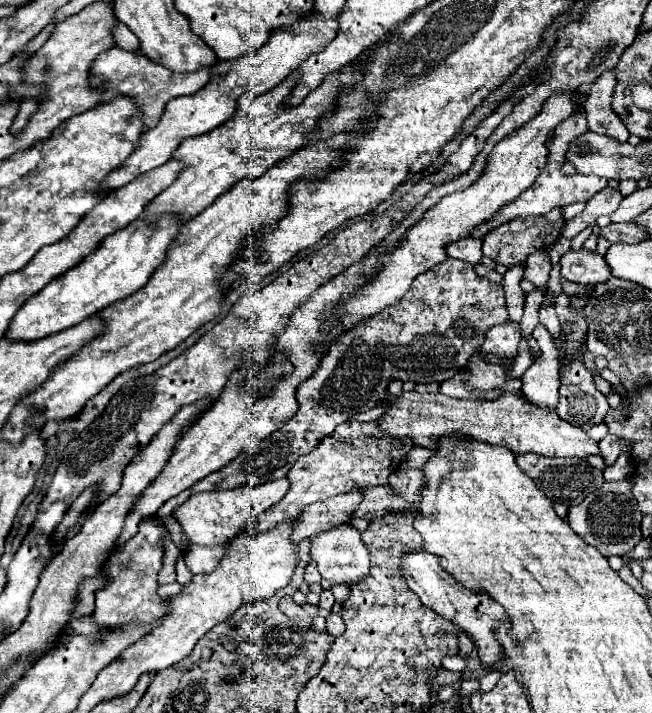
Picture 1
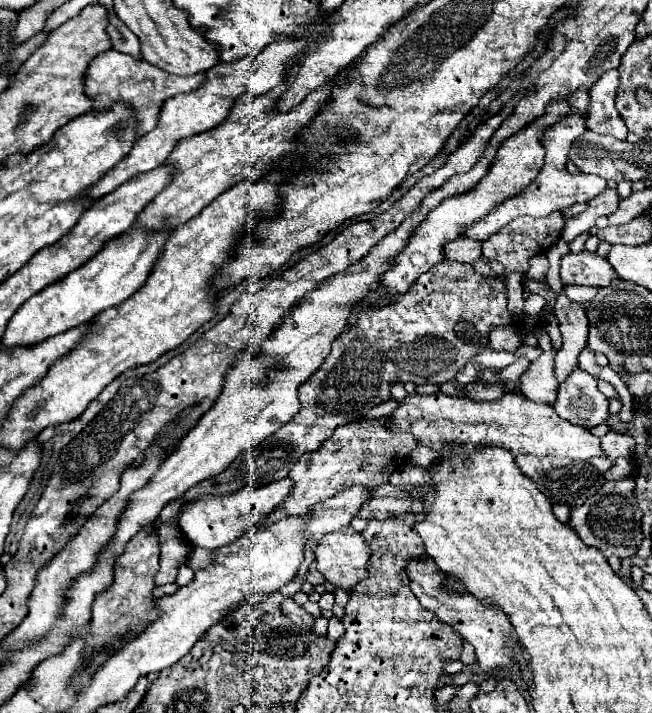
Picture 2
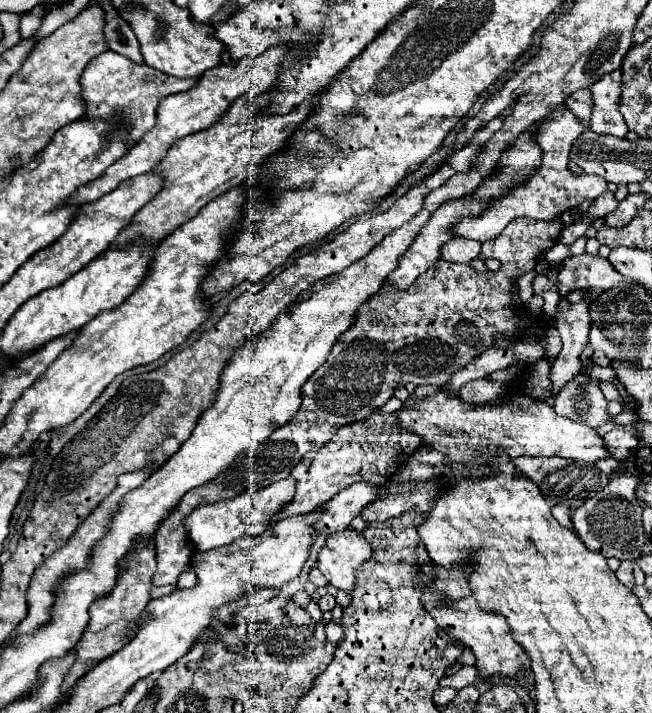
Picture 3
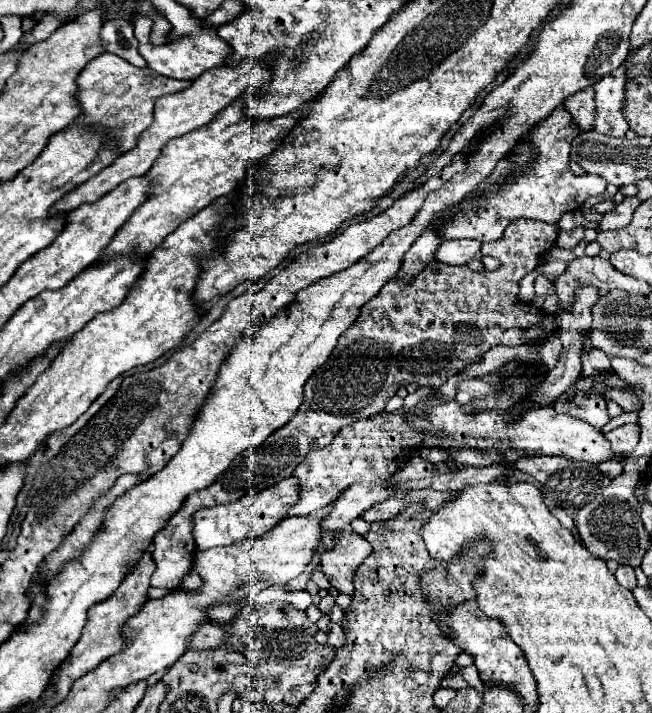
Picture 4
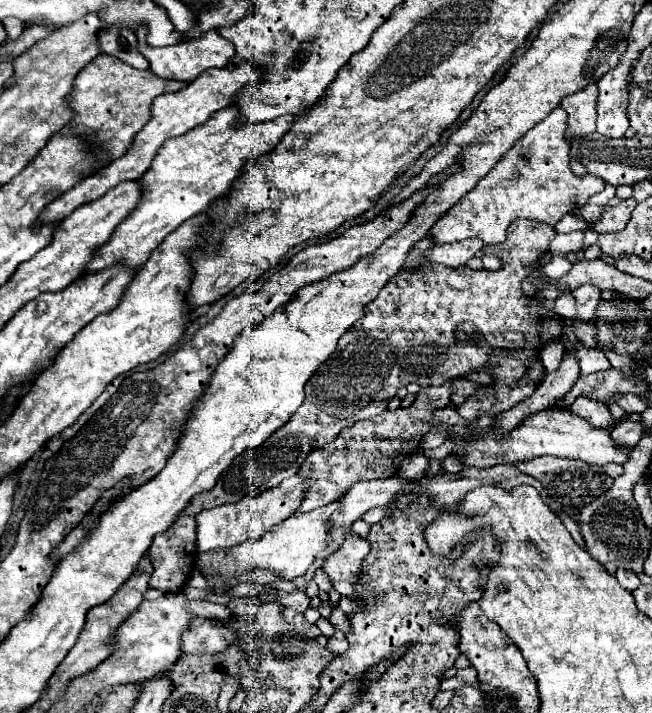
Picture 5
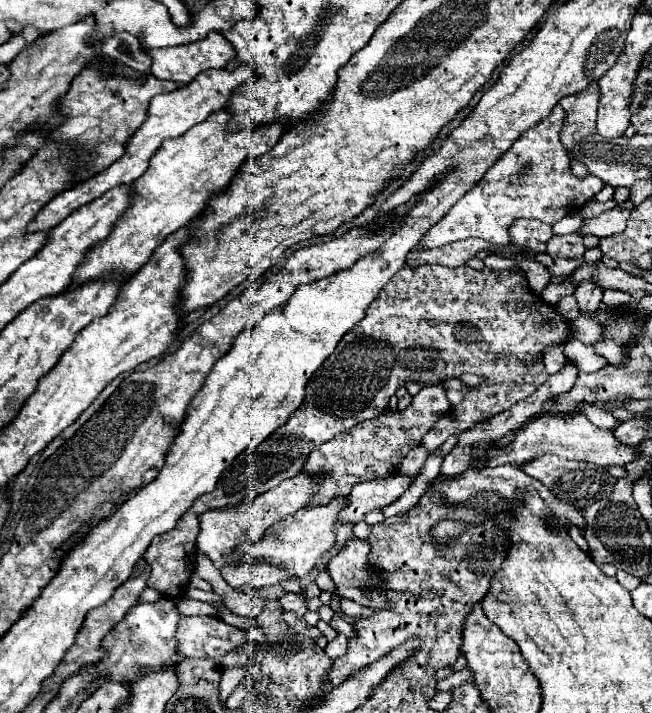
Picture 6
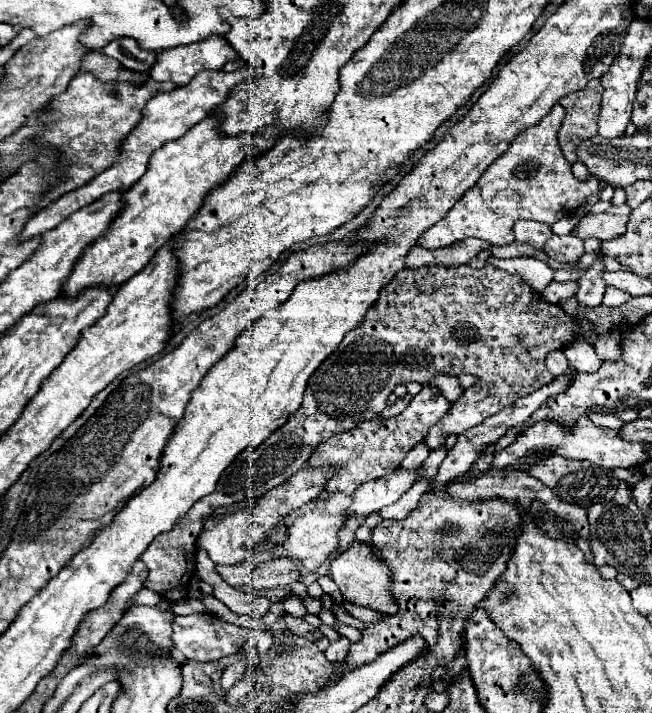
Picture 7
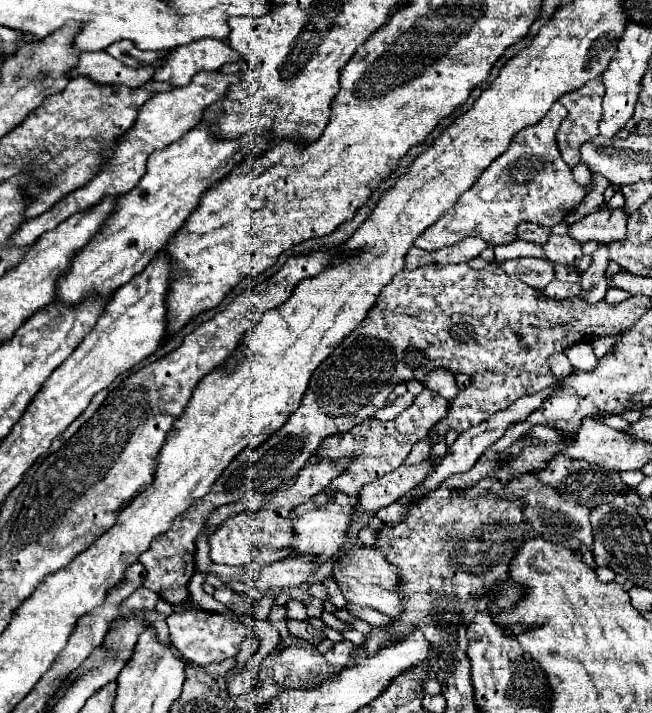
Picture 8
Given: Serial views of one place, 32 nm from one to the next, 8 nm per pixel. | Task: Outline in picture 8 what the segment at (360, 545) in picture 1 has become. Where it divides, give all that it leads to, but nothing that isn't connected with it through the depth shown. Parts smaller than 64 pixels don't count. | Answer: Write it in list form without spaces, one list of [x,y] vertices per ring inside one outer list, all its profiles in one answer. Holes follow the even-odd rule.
[[[354,546],[348,550],[338,562],[334,562],[334,574],[332,578],[340,586],[344,598],[356,606],[356,608],[374,608],[382,614],[388,614],[390,618],[398,618],[404,606],[400,604],[400,598],[396,594],[396,568],[386,562],[386,558],[370,546]]]

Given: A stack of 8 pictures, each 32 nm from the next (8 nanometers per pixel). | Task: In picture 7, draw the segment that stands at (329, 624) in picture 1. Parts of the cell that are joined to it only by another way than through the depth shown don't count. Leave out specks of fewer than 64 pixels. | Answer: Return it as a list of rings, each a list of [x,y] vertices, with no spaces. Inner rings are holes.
[[[340,636],[338,640],[334,640],[334,642],[330,642],[330,646],[326,648],[326,658],[330,660],[330,662],[340,662],[340,660],[344,660],[346,658],[346,654],[348,654],[348,644],[350,644],[350,640],[348,638],[344,638],[344,636]]]

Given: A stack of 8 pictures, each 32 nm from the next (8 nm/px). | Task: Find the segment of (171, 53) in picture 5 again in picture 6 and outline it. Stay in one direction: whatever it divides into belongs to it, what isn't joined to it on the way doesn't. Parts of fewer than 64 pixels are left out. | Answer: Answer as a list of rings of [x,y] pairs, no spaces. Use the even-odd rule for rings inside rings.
[[[210,32],[204,40],[174,46],[174,48],[146,48],[144,50],[152,58],[152,74],[160,80],[174,80],[178,84],[188,84],[192,82],[200,72],[208,68],[224,68],[230,58],[236,56],[232,44],[220,34],[220,32]]]

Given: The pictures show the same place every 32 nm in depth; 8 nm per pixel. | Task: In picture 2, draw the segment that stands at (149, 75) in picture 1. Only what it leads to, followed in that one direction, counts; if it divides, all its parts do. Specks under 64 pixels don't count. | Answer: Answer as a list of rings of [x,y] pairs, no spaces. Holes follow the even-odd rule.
[[[112,48],[96,56],[88,66],[86,88],[88,88],[88,94],[94,98],[92,110],[104,110],[114,102],[130,104],[136,110],[138,136],[142,136],[158,124],[162,104],[168,98],[194,92],[196,88],[200,88],[200,84],[204,84],[204,80],[206,80],[206,72],[198,72],[196,76],[172,76],[170,72],[164,72],[162,68],[156,68],[154,64],[144,62],[144,58],[132,58],[130,54],[124,54]]]

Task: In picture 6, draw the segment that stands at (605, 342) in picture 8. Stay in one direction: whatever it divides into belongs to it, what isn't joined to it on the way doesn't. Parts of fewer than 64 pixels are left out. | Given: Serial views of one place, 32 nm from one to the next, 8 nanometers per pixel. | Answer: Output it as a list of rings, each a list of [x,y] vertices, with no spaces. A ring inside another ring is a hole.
[[[602,340],[596,344],[596,352],[602,354],[610,364],[622,364],[624,362],[624,354],[616,348],[616,344],[612,340]]]

